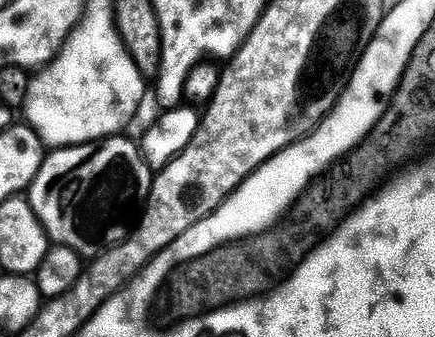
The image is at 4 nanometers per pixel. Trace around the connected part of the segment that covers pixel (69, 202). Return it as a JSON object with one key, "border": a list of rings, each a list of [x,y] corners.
{"border":[[[125,135],[107,137],[88,145],[70,145],[67,149],[53,149],[42,160],[37,177],[27,190],[35,215],[41,221],[50,242],[74,249],[85,259],[96,259],[107,249],[122,245],[133,232],[149,202],[155,176],[136,140],[128,141]]]}

